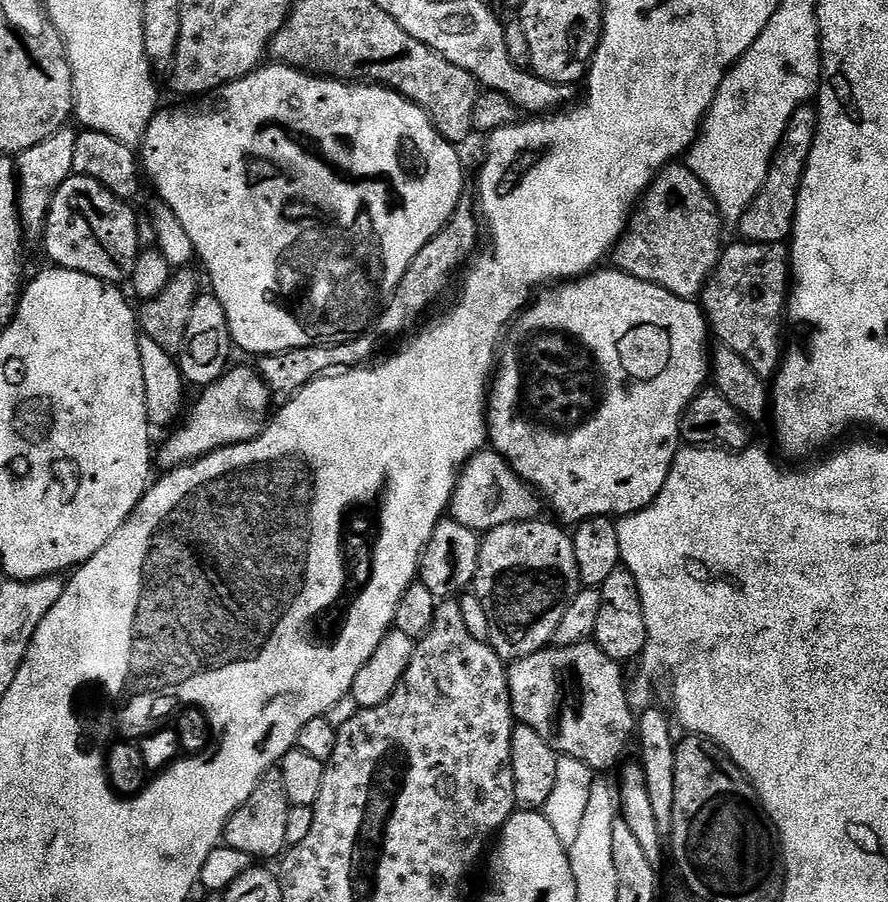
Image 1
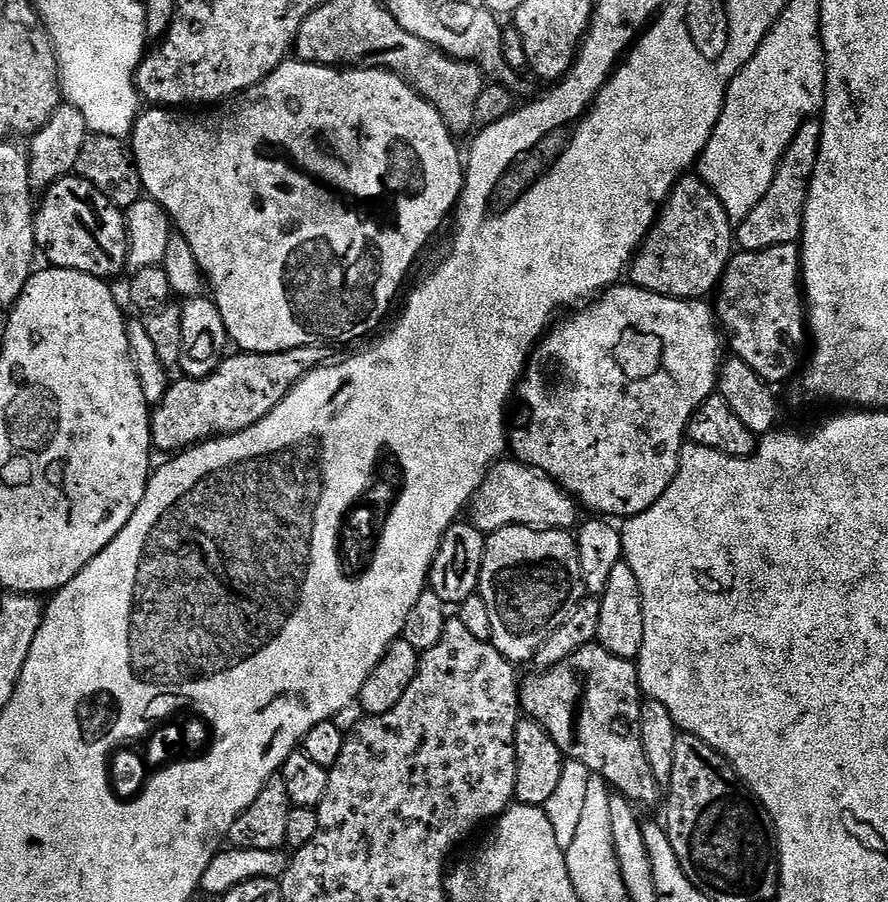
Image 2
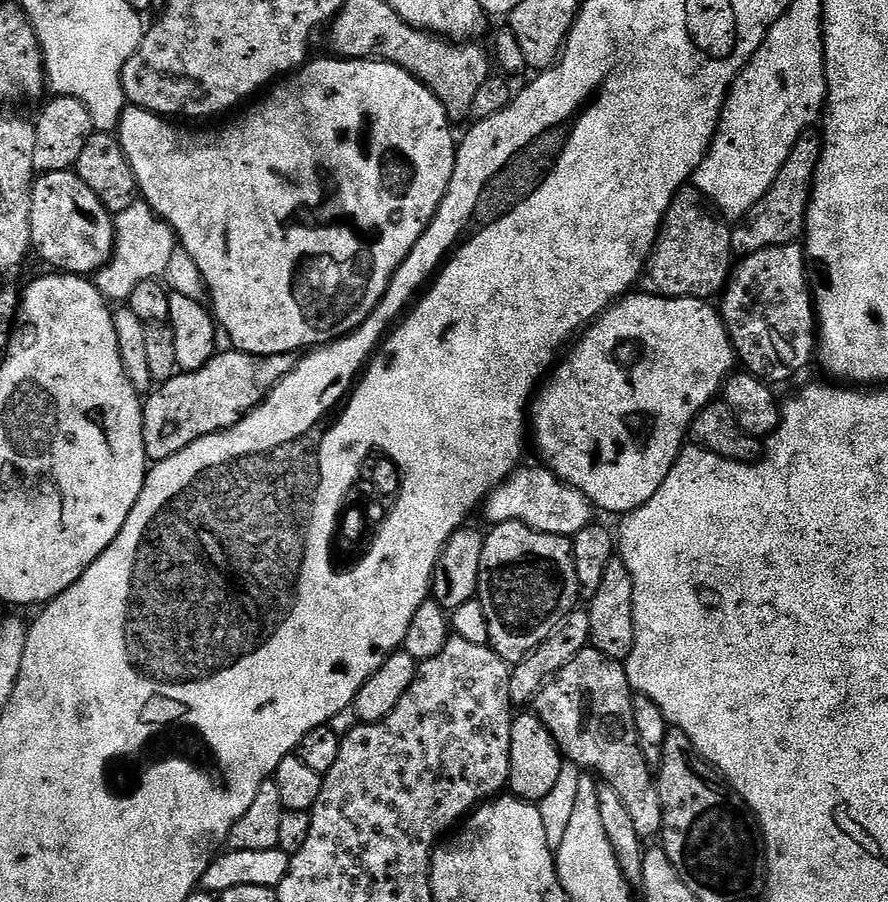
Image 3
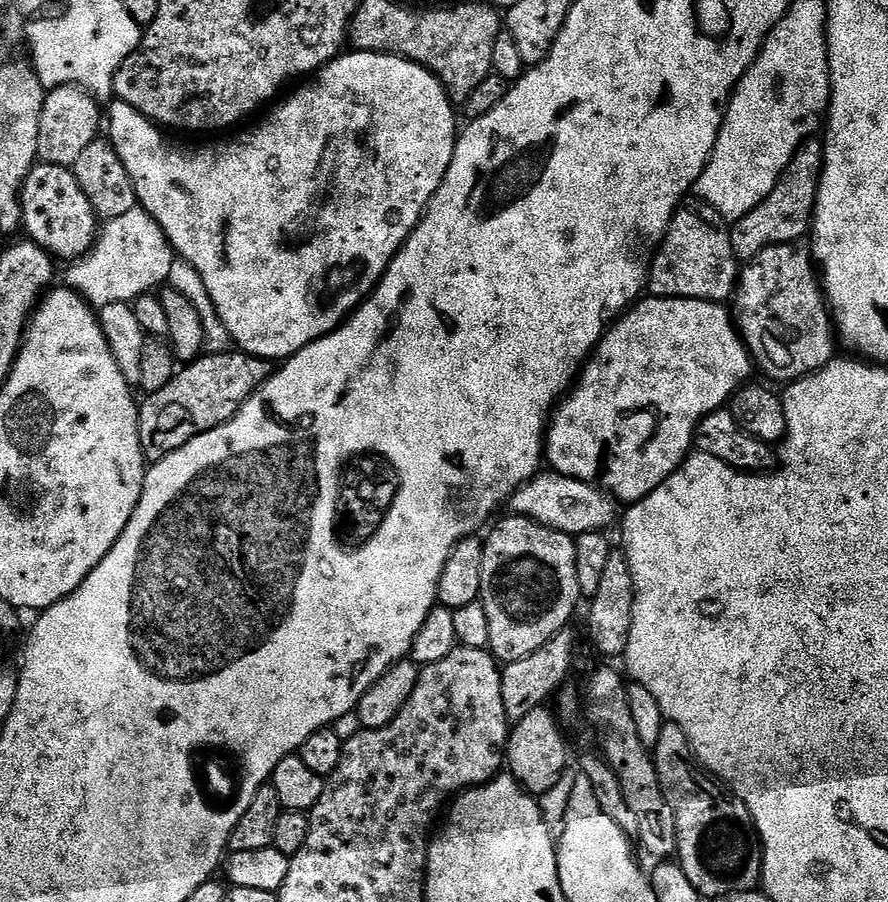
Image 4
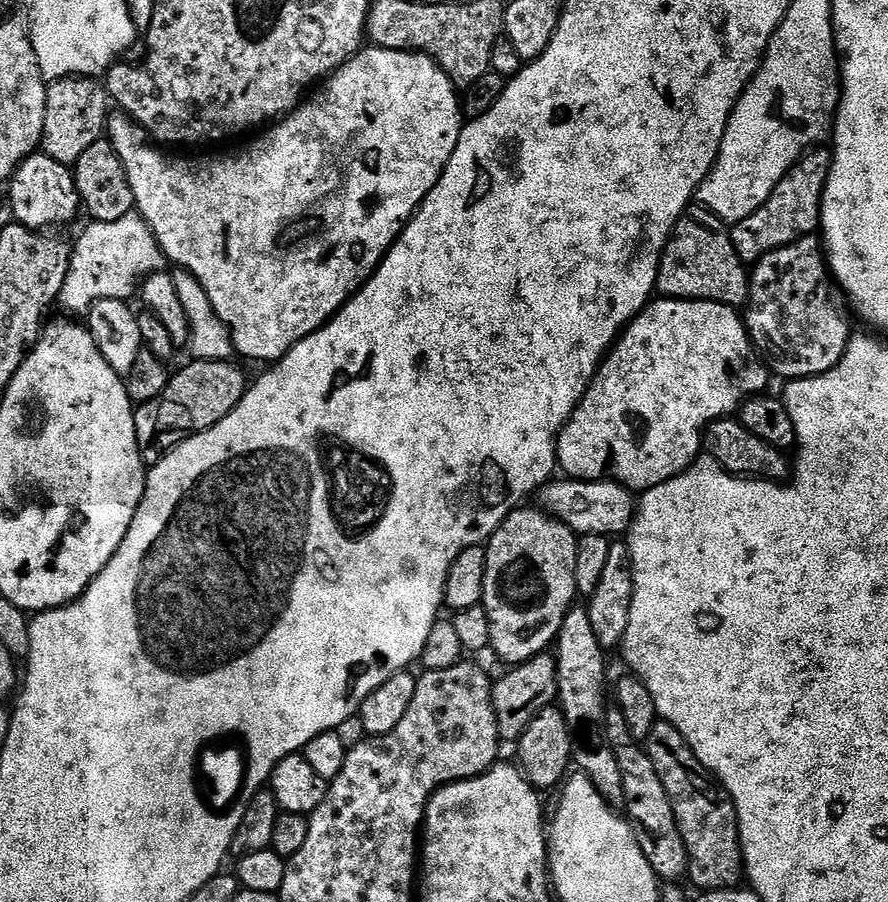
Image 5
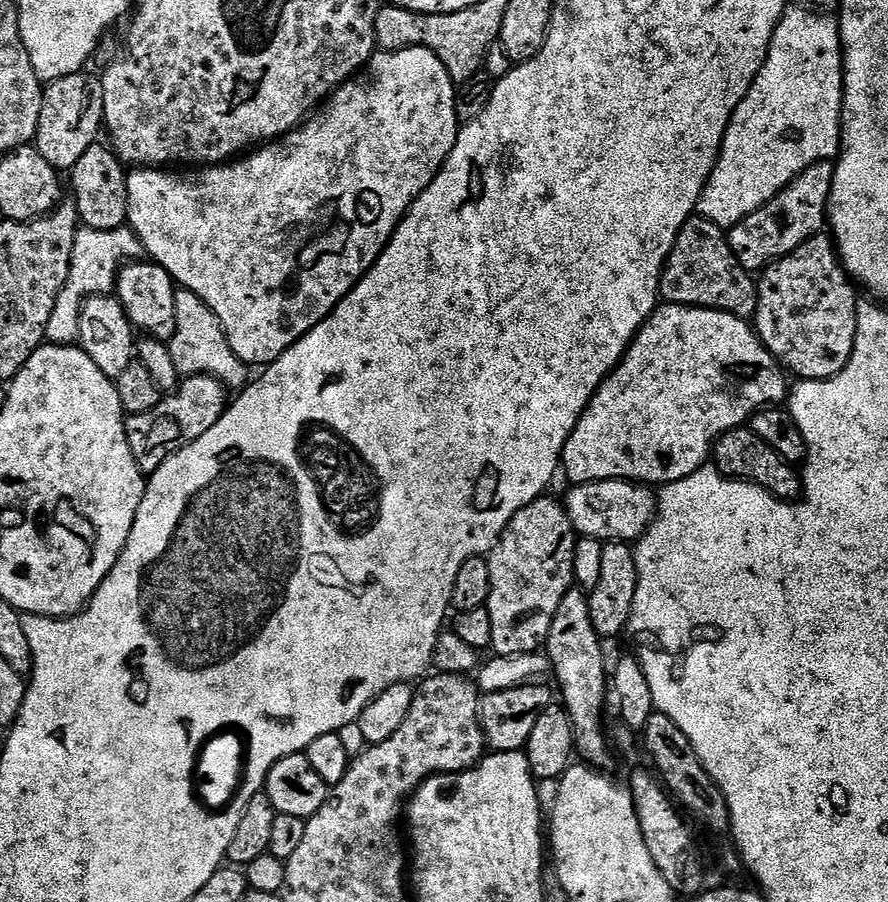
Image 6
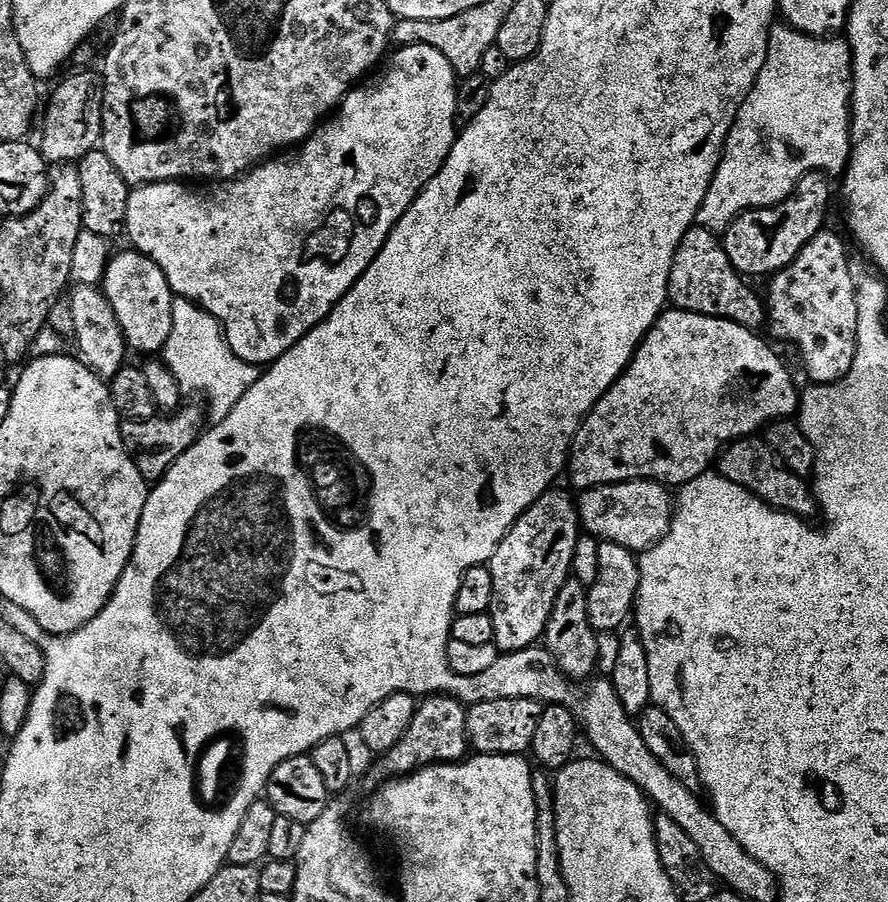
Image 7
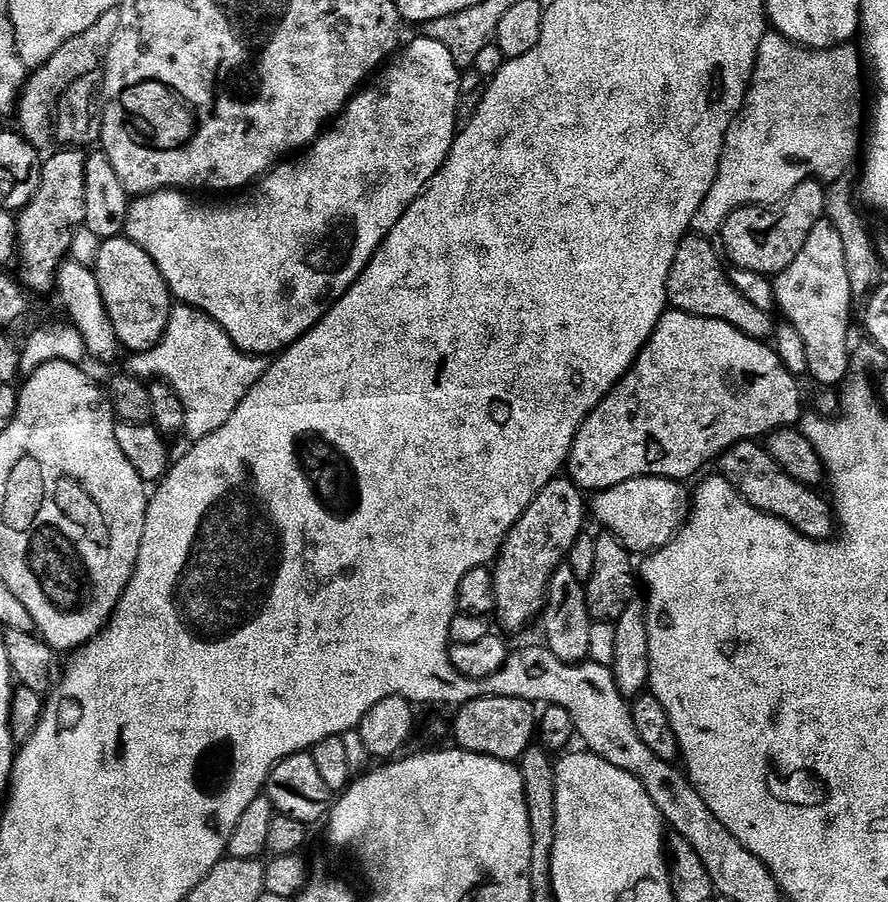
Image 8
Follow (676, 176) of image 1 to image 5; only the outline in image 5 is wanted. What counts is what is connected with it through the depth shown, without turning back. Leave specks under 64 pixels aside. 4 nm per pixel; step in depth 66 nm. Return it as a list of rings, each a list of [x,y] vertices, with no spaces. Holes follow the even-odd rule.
[[[711,214],[705,217],[704,224],[700,220],[691,220],[691,218],[685,218],[676,223],[672,237],[668,239],[668,244],[660,255],[656,292],[670,300],[709,300],[727,304],[728,307],[737,310],[743,309],[748,302],[749,269],[738,258],[732,245],[732,233],[724,221]]]

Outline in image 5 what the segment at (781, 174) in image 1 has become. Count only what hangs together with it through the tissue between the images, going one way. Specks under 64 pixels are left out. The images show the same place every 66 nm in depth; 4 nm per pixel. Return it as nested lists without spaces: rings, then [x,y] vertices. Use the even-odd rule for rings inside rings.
[[[817,146],[805,152],[798,163],[785,174],[782,182],[778,182],[778,186],[774,186],[774,194],[770,194],[770,198],[766,198],[766,202],[762,206],[758,206],[758,210],[754,210],[754,214],[750,214],[750,218],[731,225],[732,245],[744,265],[755,266],[766,254],[770,254],[787,244],[793,244],[794,241],[802,239],[803,236],[811,236],[820,228],[820,207],[831,165],[831,147]]]

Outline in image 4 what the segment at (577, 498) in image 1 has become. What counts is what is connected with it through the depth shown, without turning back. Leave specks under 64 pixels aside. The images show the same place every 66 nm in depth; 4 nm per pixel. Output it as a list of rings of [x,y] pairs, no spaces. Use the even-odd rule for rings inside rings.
[[[654,296],[641,298],[605,331],[600,339],[600,345],[592,353],[587,364],[584,365],[574,387],[557,403],[551,417],[550,427],[546,432],[546,460],[555,471],[564,476],[573,476],[576,480],[584,480],[587,484],[602,485],[603,491],[611,494],[617,501],[631,506],[640,500],[645,500],[674,470],[678,470],[684,459],[693,451],[696,439],[696,427],[700,419],[707,412],[719,412],[736,395],[739,388],[753,379],[754,361],[748,353],[748,348],[741,340],[739,331],[723,303],[711,300],[677,300],[674,296]]]

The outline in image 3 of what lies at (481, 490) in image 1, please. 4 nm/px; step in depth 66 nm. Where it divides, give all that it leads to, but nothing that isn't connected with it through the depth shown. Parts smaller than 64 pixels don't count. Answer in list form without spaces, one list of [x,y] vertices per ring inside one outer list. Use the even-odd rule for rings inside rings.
[[[521,466],[512,475],[504,479],[498,487],[488,494],[482,513],[489,520],[489,525],[506,522],[522,522],[539,532],[573,537],[588,524],[593,523],[594,505],[582,490],[570,486],[561,480],[546,466],[527,468]]]

